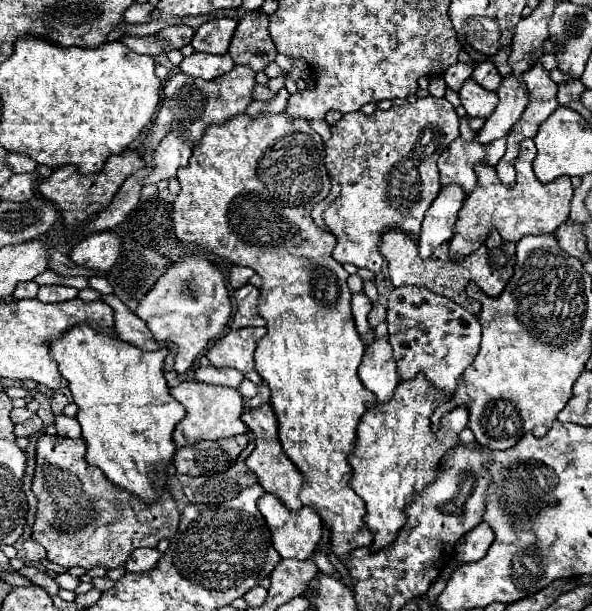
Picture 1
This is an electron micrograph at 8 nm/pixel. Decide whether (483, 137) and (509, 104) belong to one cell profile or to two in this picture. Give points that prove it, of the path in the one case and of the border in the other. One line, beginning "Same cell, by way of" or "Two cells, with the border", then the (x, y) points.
Same cell, by way of (502, 123)

